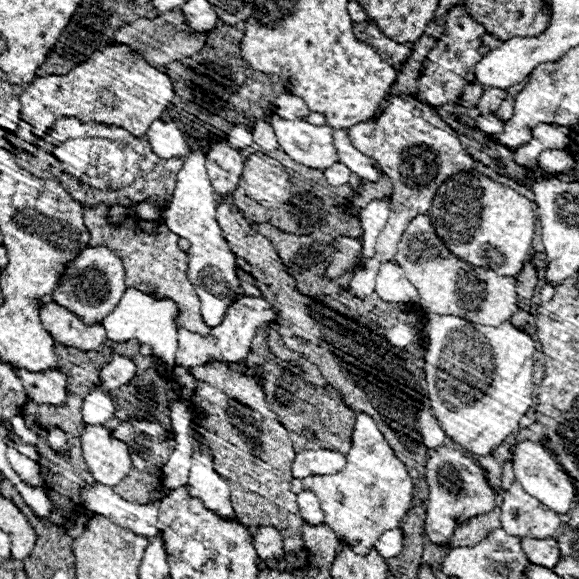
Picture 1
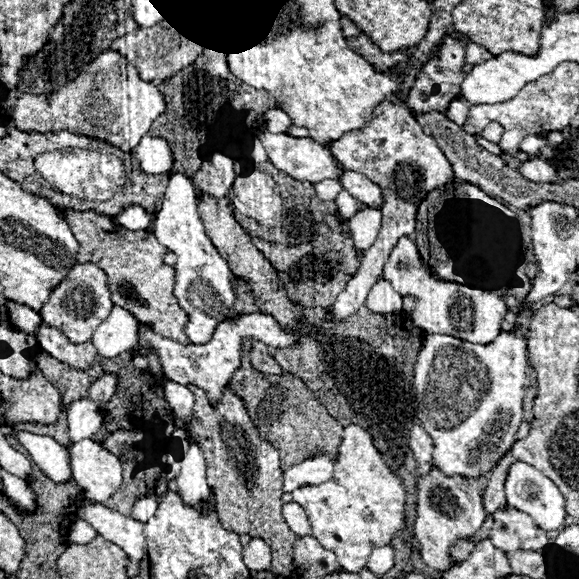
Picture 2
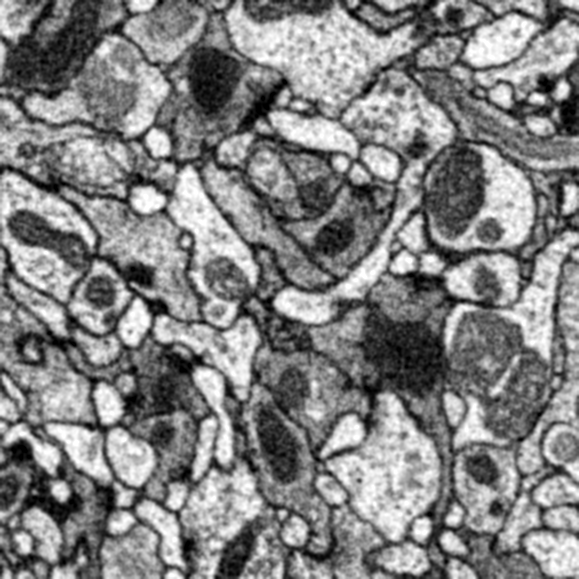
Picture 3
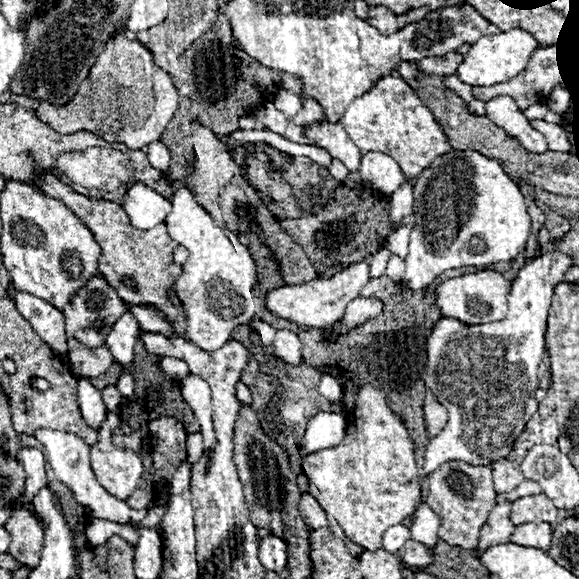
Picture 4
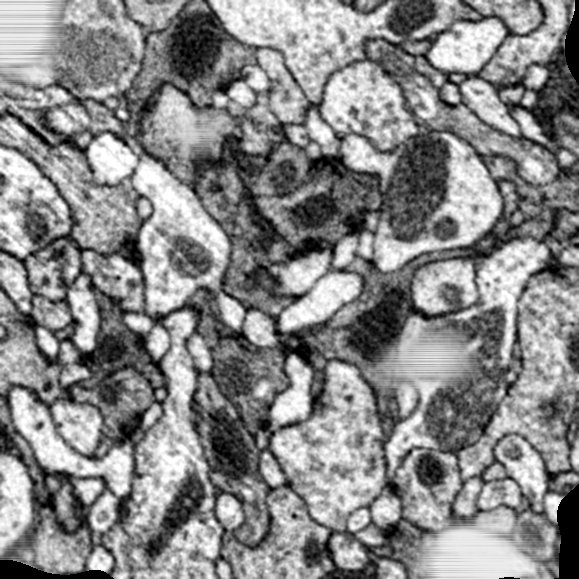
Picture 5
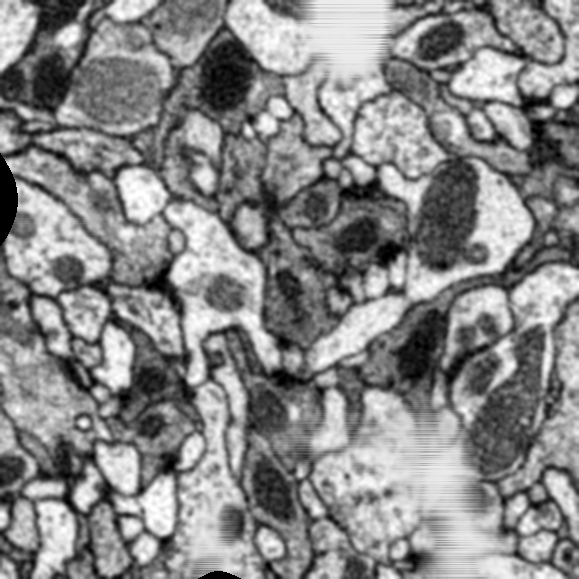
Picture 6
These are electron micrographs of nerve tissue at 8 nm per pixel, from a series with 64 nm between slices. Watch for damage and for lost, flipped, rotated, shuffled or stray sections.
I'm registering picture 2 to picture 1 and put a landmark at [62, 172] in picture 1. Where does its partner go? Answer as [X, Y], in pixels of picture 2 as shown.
[51, 185]

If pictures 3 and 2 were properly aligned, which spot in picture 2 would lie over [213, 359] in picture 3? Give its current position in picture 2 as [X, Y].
[188, 378]

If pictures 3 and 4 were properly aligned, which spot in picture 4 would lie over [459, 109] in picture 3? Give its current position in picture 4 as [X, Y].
[457, 121]

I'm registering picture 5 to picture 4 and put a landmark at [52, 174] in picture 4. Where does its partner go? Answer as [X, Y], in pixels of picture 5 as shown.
[18, 126]

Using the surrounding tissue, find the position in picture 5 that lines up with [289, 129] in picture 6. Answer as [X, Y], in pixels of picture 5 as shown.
[260, 97]

